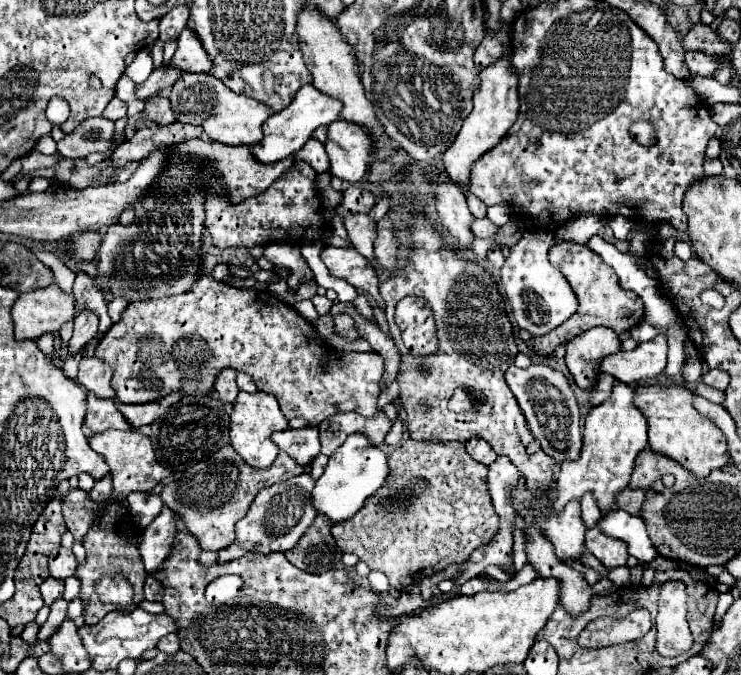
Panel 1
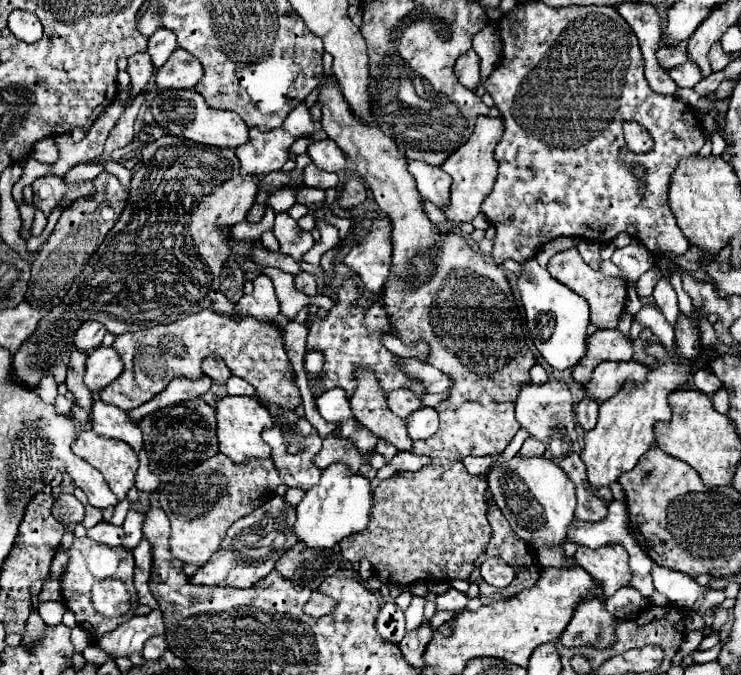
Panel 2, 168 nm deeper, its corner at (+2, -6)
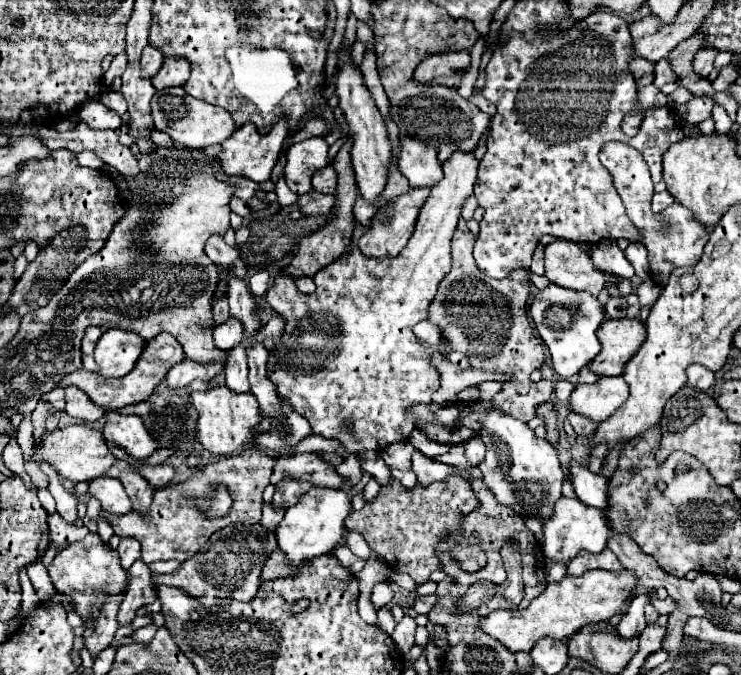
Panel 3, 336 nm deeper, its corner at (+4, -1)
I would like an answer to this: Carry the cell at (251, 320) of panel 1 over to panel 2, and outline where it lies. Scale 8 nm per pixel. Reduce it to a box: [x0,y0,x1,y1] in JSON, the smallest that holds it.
[99,308,303,412]

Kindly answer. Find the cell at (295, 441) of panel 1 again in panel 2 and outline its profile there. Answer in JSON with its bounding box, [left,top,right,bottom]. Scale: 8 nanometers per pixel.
[263,408,321,490]

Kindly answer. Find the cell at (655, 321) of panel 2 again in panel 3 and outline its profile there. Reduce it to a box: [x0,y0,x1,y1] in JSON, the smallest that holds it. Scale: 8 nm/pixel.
[637,279,661,305]

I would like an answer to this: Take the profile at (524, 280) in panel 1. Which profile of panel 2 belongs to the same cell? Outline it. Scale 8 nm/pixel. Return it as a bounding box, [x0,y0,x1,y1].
[517,258,589,370]

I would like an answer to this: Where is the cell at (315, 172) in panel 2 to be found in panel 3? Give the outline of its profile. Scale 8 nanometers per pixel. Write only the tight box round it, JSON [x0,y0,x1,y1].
[312,165,338,195]

